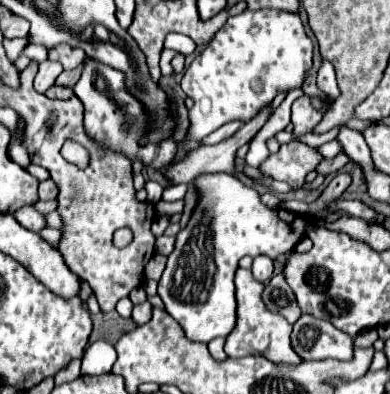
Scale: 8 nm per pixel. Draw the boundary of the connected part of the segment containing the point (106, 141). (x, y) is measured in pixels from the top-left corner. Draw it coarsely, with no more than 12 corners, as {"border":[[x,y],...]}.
{"border":[[85,57],[73,91],[85,131],[105,147],[159,171],[175,137],[139,145],[149,127],[121,71]]}

